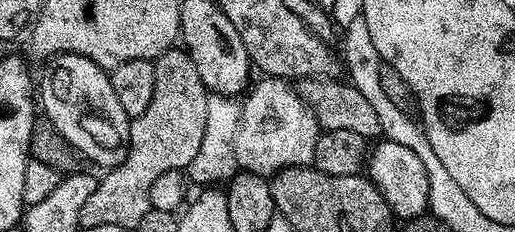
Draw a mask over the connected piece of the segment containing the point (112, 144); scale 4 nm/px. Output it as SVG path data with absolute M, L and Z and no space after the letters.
M62 52L47 61L44 73L38 76L38 104L43 115L83 154L85 161L101 164L101 169L107 170L118 166L128 156L128 139L130 118L118 98L114 94L114 86L110 86L110 75L105 69L99 68L90 58L79 56L73 52Z

